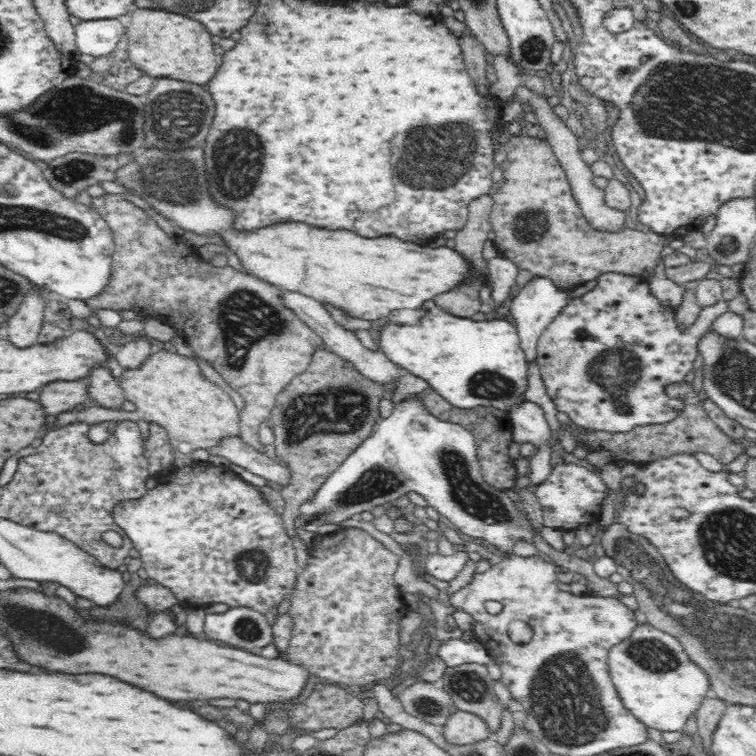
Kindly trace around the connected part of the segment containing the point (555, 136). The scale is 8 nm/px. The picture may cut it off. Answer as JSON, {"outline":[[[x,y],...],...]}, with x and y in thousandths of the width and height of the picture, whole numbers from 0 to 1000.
{"outline":[[[685,116],[680,124],[690,134],[701,136],[704,143],[706,143],[712,164],[717,167],[721,175],[720,181],[729,190],[729,196],[734,201],[741,220],[745,220],[750,230],[750,238],[754,241],[754,246],[757,246],[757,255],[762,257],[762,267],[767,267],[767,275],[770,275],[772,286],[779,294],[783,294],[782,298],[792,300],[794,304],[820,304],[823,299],[827,299],[829,282],[823,278],[807,275],[800,269],[800,257],[784,243],[784,230],[780,220],[771,213],[767,205],[763,179],[731,148],[731,142],[726,139],[724,130],[710,127],[696,116]]]}

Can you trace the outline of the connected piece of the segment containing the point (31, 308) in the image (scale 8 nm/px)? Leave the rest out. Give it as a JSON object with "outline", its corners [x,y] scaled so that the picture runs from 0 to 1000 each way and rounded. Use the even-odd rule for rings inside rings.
{"outline":[[[40,385],[26,401],[25,409],[11,421],[11,451],[21,460],[42,458],[49,452],[49,442],[54,437],[58,398],[48,385]]]}

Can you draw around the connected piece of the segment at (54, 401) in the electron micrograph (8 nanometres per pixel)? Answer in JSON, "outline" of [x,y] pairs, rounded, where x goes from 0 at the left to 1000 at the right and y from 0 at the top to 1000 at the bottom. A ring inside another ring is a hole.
{"outline":[[[111,503],[71,504],[52,516],[52,533],[62,548],[95,544],[116,530],[116,508]]]}

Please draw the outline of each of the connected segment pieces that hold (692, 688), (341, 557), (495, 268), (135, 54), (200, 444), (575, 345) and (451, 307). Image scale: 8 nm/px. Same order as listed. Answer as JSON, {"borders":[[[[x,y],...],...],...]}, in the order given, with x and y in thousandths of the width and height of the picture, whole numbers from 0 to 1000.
{"borders":[[[[857,823],[844,825],[828,847],[806,860],[804,882],[827,935],[857,963],[874,968],[902,967],[931,925],[943,918],[940,897],[915,876],[901,849]]],[[[458,697],[434,709],[417,710],[407,731],[407,746],[402,754],[394,754],[393,771],[384,788],[380,815],[388,827],[381,857],[374,860],[372,869],[448,907],[484,907],[515,897],[532,876],[526,854],[533,851],[526,848],[525,820],[540,808],[540,796],[534,795],[534,786],[521,767],[526,737],[485,702]]],[[[659,336],[653,341],[643,343],[643,358],[648,362],[649,378],[652,381],[649,386],[651,401],[653,401],[656,407],[661,406],[672,397],[687,354],[681,347],[677,347],[664,336]]],[[[183,11],[172,16],[172,34],[164,42],[169,48],[169,78],[189,99],[272,111],[291,90],[291,74],[283,71],[279,45],[255,24],[220,13]]],[[[214,462],[200,468],[183,487],[163,489],[157,509],[164,515],[165,528],[180,536],[181,541],[175,546],[173,553],[212,562],[225,577],[222,585],[228,591],[275,595],[288,590],[291,583],[317,574],[317,542],[310,536],[302,520],[270,497],[262,479],[254,471]]],[[[799,361],[790,376],[767,393],[754,396],[743,413],[720,437],[712,451],[708,478],[714,500],[738,545],[749,545],[765,566],[802,573],[831,571],[840,563],[878,561],[894,553],[903,530],[884,524],[884,511],[905,504],[922,479],[921,450],[933,442],[942,426],[963,413],[963,398],[929,405],[921,426],[901,439],[893,414],[874,407],[857,386],[857,372],[849,365]]],[[[622,373],[619,378],[608,378],[603,384],[595,384],[593,389],[577,392],[574,399],[593,415],[601,415],[608,421],[622,421],[635,411],[638,398],[634,393],[634,381],[634,376]]]]}

